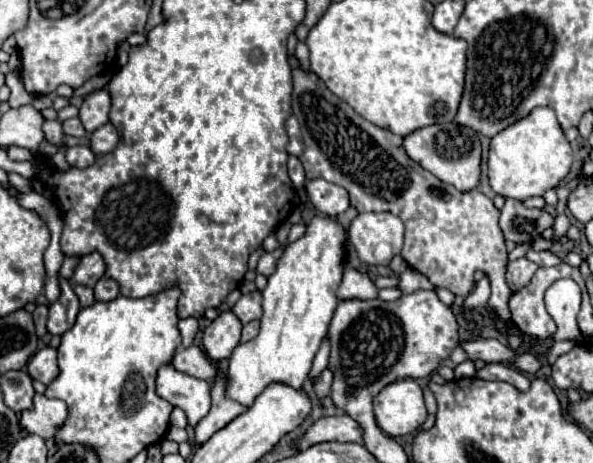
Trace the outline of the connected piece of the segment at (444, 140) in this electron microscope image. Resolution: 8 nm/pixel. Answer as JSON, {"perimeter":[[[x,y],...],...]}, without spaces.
{"perimeter":[[[457,123],[429,125],[407,135],[403,141],[403,147],[415,163],[431,171],[441,181],[453,185],[455,189],[463,193],[477,189],[479,177],[481,177],[481,141],[473,129],[457,125]]]}

